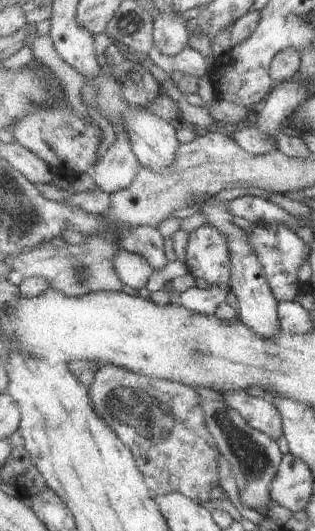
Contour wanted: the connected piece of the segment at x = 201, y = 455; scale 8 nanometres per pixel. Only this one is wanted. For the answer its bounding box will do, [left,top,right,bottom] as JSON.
[89,365,221,504]

